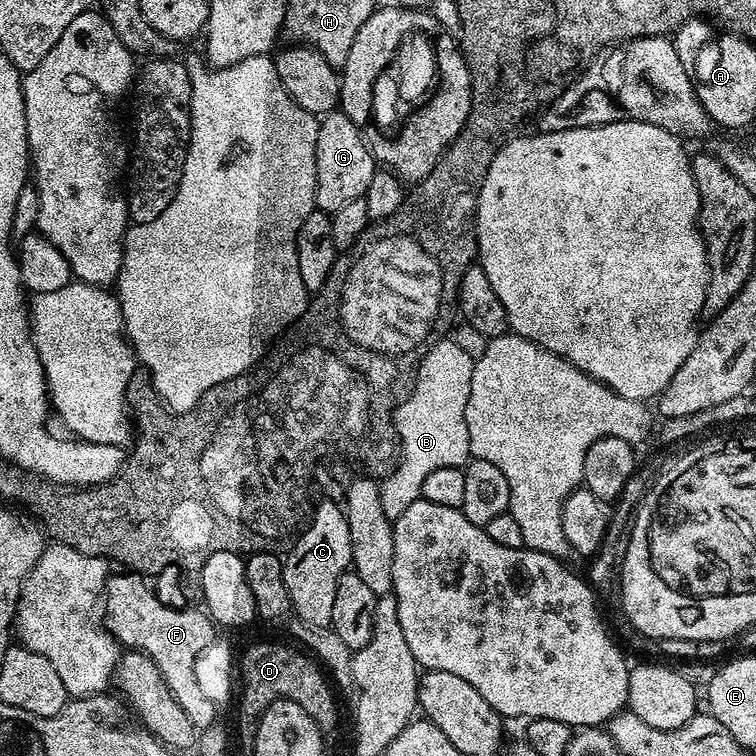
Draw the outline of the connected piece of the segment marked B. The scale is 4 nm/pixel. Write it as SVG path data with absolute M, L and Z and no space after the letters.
M452 338L435 341L420 360L412 393L393 413L393 424L396 427L399 444L398 463L390 475L379 481L382 510L386 510L388 520L394 522L406 511L406 506L410 506L410 502L421 499L422 482L430 475L430 470L438 470L442 466L458 468L467 465L471 452L464 408L468 404L474 364L473 357L471 355L468 357L463 348L452 341Z

